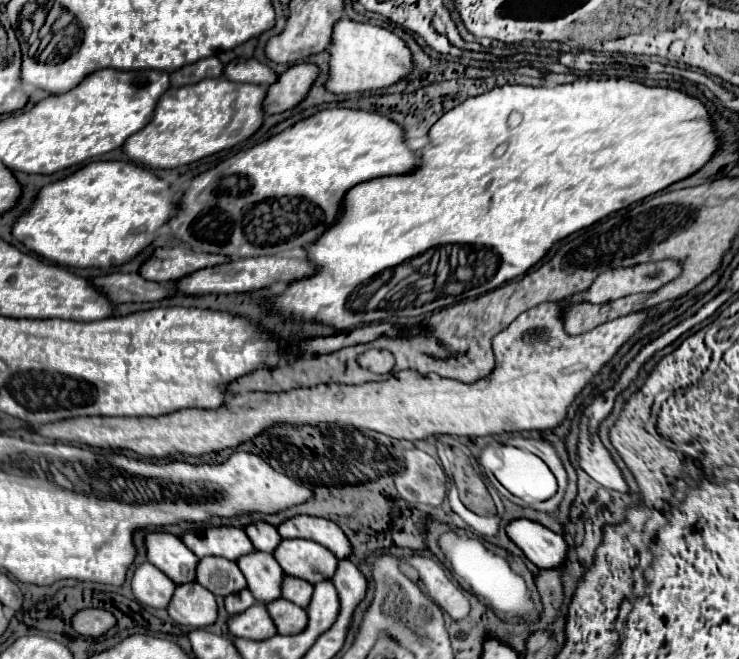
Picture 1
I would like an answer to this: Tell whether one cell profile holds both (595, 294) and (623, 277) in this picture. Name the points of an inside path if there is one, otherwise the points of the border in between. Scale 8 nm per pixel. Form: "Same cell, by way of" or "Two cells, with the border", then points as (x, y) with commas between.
Same cell, by way of (609, 284)

